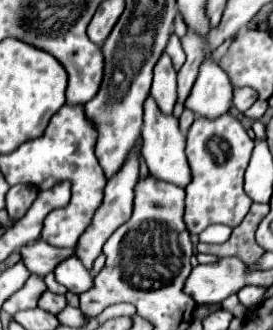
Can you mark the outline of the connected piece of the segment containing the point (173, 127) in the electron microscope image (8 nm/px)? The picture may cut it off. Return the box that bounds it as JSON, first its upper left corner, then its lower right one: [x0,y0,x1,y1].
[143,96,191,188]

